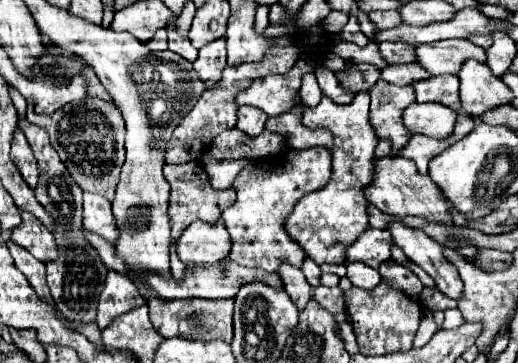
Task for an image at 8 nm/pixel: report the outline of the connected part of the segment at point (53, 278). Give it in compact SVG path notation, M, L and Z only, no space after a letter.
M19 120L19 128L25 132L39 166L39 184L35 188L37 202L49 210L53 216L53 236L57 242L57 260L47 262L47 284L51 288L51 296L55 300L57 310L63 318L71 322L93 322L97 300L105 284L107 266L101 262L97 250L87 242L81 228L81 188L65 170L65 164L57 158L57 152L49 144L49 136L43 128L29 124L27 120Z

